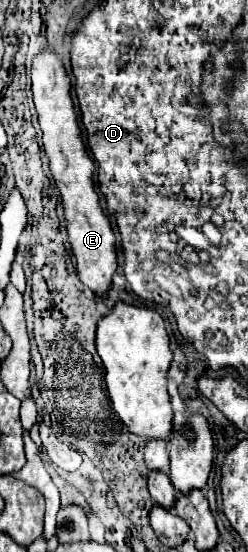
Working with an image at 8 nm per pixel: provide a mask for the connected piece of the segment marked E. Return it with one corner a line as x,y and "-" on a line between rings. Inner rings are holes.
43,49
33,59
31,83
39,125
43,133
43,145
49,155
49,167
55,177
55,185
59,189
61,203
65,209
71,251
77,259
77,273
81,283
89,287
97,299
101,299
111,289
113,275
117,271
117,241
111,229
111,221
109,217
105,217
93,187
95,165
89,159
81,139
81,129
71,101
71,81
61,59
53,49

